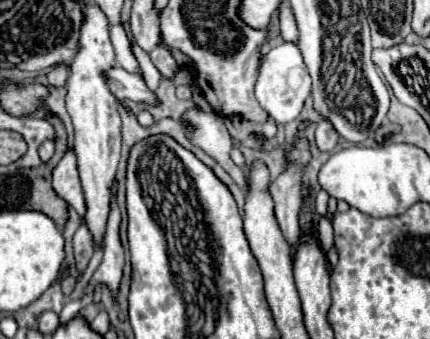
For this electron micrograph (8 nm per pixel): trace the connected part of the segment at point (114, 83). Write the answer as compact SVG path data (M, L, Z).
M111 67L105 71L105 81L107 81L109 91L119 101L131 99L131 101L147 101L147 103L157 105L155 95L147 89L143 77L139 77L139 75L131 75L131 73L123 71L121 67Z

